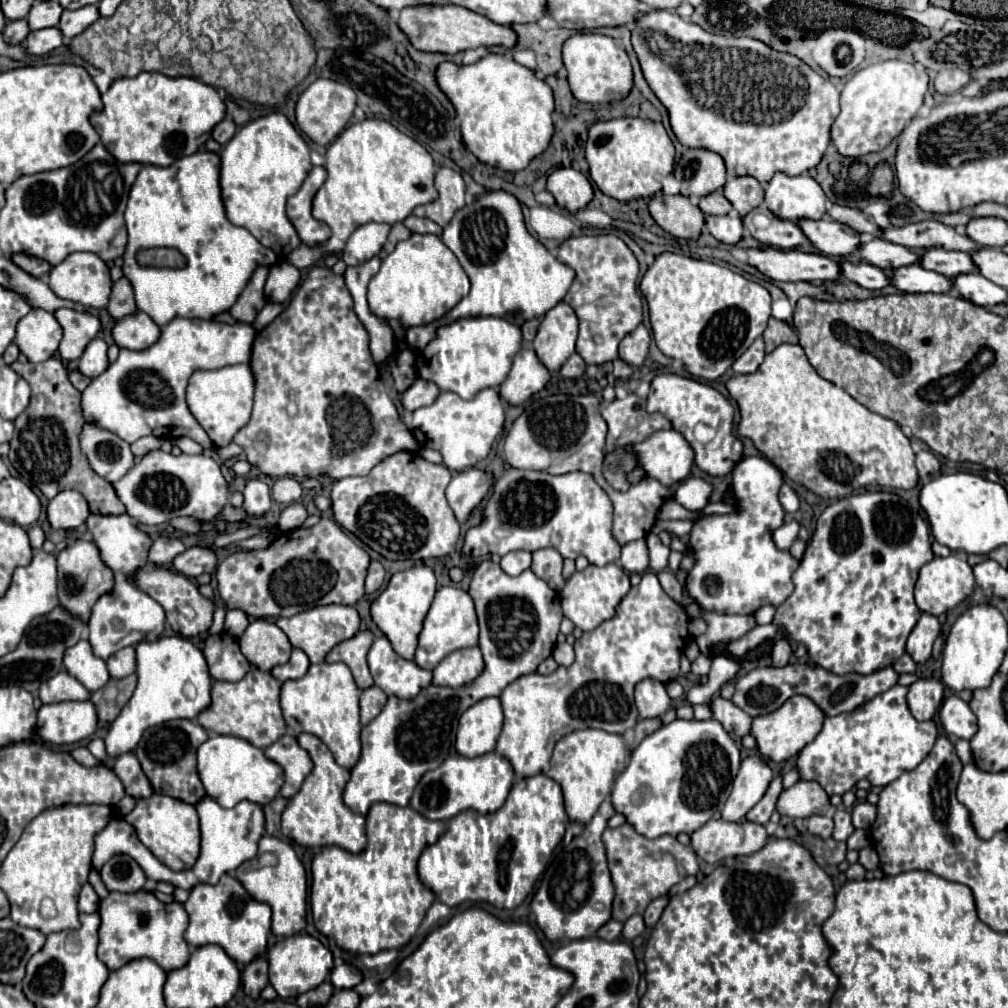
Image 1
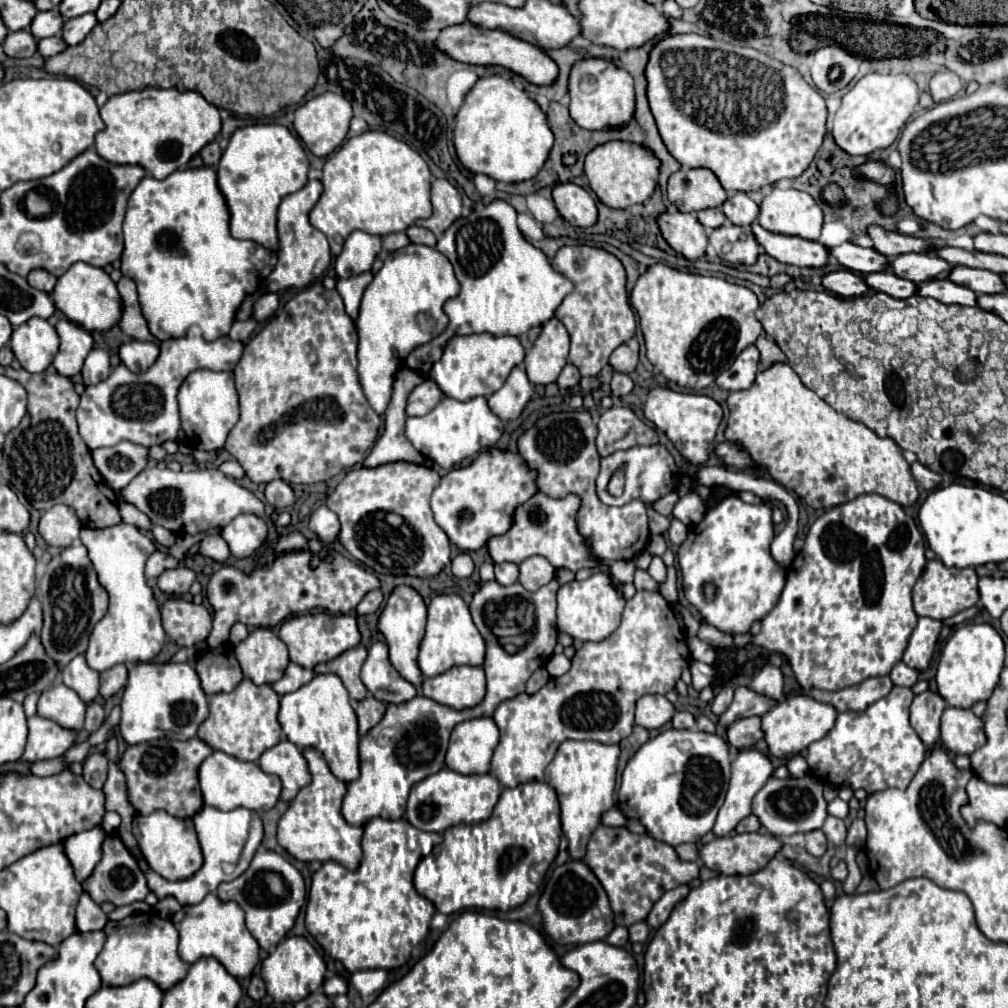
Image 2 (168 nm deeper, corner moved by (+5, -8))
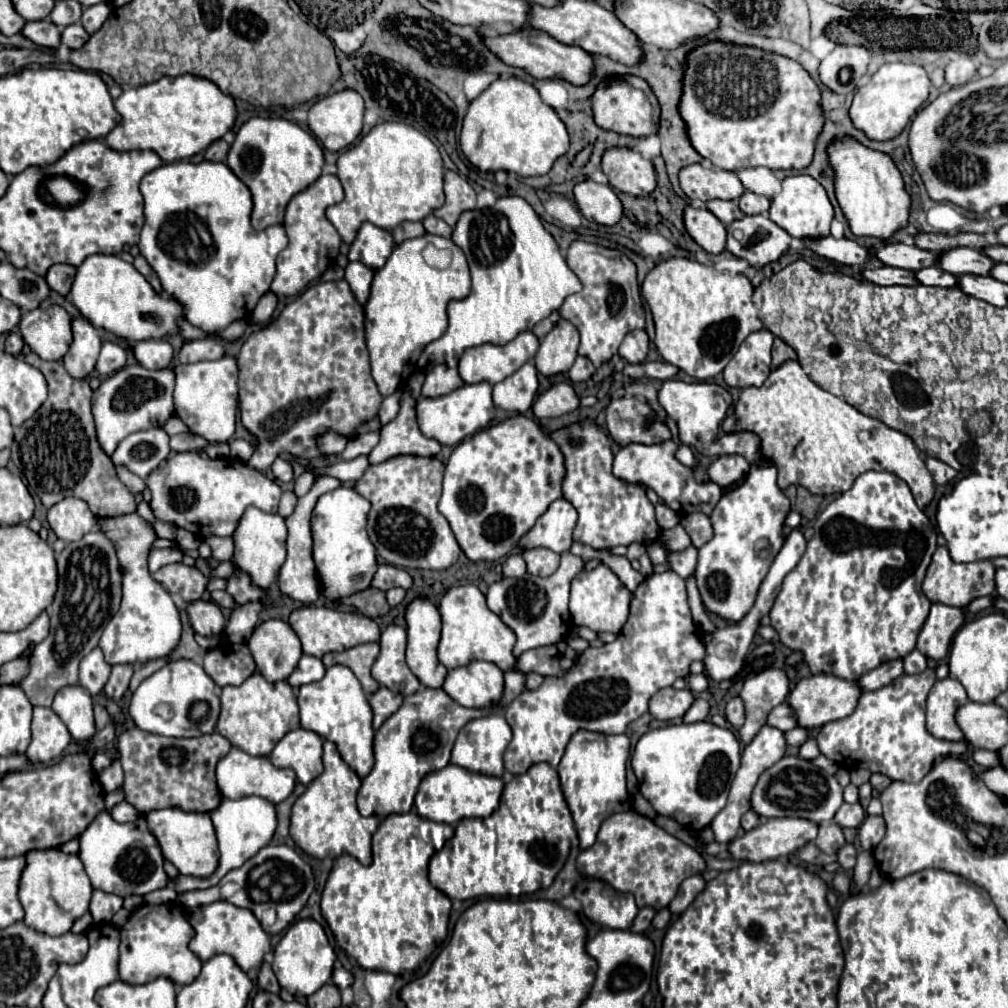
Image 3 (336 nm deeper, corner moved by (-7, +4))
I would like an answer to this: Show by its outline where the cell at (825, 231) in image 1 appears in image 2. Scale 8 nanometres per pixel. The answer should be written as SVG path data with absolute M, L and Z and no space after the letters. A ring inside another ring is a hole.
M848 241L838 247L828 247L828 253L832 257L836 257L842 267L862 273L862 275L882 271L882 269L886 269L886 263L888 263L888 259L884 255L880 255L878 251L866 249L866 247L848 243Z

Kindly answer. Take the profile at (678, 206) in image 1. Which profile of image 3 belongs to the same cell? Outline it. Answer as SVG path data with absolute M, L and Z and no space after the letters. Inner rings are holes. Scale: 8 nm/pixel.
M686 207L684 211L684 223L692 239L708 253L718 255L726 247L726 227L710 215L710 211L696 209L696 207Z

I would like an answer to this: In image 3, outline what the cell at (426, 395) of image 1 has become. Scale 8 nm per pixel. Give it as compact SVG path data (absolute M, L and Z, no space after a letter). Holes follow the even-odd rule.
M438 365L430 373L426 373L426 381L422 385L422 397L442 397L462 385L464 381L458 375L458 369Z

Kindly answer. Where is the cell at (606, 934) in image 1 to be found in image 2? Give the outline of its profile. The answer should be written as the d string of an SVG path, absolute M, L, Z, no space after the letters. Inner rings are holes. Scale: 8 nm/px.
M614 927L612 933L606 937L606 941L610 945L616 945L616 947L624 947L628 943L628 929L626 927Z

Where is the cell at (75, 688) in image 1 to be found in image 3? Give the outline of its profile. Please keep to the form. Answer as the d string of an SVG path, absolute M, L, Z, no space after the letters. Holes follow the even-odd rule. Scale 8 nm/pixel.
M64 687L58 691L52 703L52 711L68 727L72 741L86 745L94 737L94 715L92 715L92 697L82 687Z

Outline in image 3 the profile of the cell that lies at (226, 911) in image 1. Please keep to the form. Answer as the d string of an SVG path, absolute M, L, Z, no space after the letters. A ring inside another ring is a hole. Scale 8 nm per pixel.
M216 901L210 905L190 909L188 923L196 931L194 939L190 941L190 949L194 951L194 955L198 955L200 961L212 959L218 953L226 953L238 963L238 967L242 967L242 971L250 971L250 969L258 969L262 965L264 955L272 949L270 937L262 929L254 913L242 907L234 907L232 903L226 903L226 901Z

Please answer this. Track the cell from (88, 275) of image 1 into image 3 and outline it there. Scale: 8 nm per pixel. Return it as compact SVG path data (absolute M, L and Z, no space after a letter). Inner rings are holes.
M90 255L76 269L70 299L96 329L136 343L178 335L178 319L184 317L184 307L176 299L154 291L146 277L118 255Z

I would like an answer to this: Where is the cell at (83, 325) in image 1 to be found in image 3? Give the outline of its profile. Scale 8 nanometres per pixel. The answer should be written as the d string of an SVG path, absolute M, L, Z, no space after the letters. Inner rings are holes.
M82 317L72 321L72 331L74 331L74 341L62 361L72 377L84 379L94 371L102 341L94 325Z

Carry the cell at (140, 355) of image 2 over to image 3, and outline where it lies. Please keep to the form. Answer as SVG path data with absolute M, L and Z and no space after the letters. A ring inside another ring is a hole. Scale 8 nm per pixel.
M142 341L134 345L134 355L146 369L166 369L172 363L174 351L168 341Z

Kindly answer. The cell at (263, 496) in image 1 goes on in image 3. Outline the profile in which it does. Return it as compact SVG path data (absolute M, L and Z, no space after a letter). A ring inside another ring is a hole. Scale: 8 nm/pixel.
M248 507L244 517L240 519L238 531L234 531L232 537L234 537L234 559L232 559L234 565L250 577L254 587L268 591L272 587L272 583L278 581L278 571L286 561L286 523L284 523L284 519L280 515L266 515L264 511L258 511L256 507Z

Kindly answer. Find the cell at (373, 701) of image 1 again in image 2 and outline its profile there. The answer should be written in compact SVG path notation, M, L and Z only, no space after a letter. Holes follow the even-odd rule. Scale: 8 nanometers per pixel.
M372 695L358 701L356 715L358 715L358 725L360 725L360 735L366 735L376 723L380 723L380 719L384 717L384 711L386 711L386 705L374 699Z

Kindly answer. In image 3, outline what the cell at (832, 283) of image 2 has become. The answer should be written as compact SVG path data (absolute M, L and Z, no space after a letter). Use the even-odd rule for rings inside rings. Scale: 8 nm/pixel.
M878 267L878 269L864 269L862 275L876 283L876 285L918 285L918 279L914 275L914 271L906 271L906 269L898 269L898 267Z

